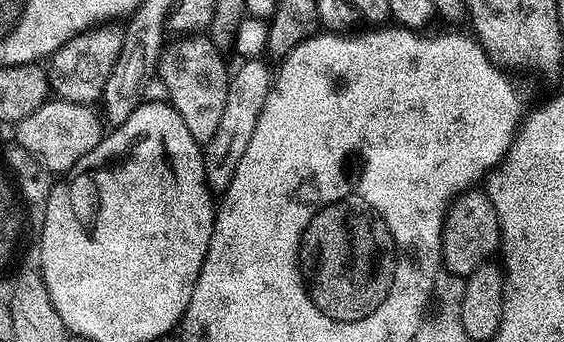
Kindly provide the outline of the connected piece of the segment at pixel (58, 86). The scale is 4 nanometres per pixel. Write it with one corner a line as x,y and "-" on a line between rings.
96,28
83,34
77,34
72,40
65,42
55,54
50,55
48,59
48,81
55,99
63,102
75,102
81,106
97,103
101,99
104,84
108,84
108,76
114,70
122,47
122,30
118,28
116,30
110,29
114,28

